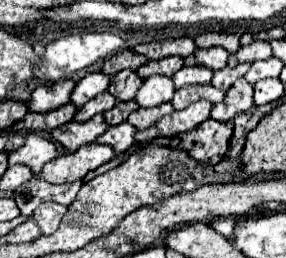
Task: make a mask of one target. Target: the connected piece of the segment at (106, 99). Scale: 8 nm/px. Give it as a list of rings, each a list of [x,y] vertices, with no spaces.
[[[103,92],[103,94],[99,94],[99,96],[95,96],[93,100],[89,100],[83,108],[79,108],[73,120],[75,120],[75,122],[85,122],[85,120],[93,118],[95,114],[107,112],[107,110],[113,108],[115,104],[117,104],[117,100],[115,100],[109,92]]]

